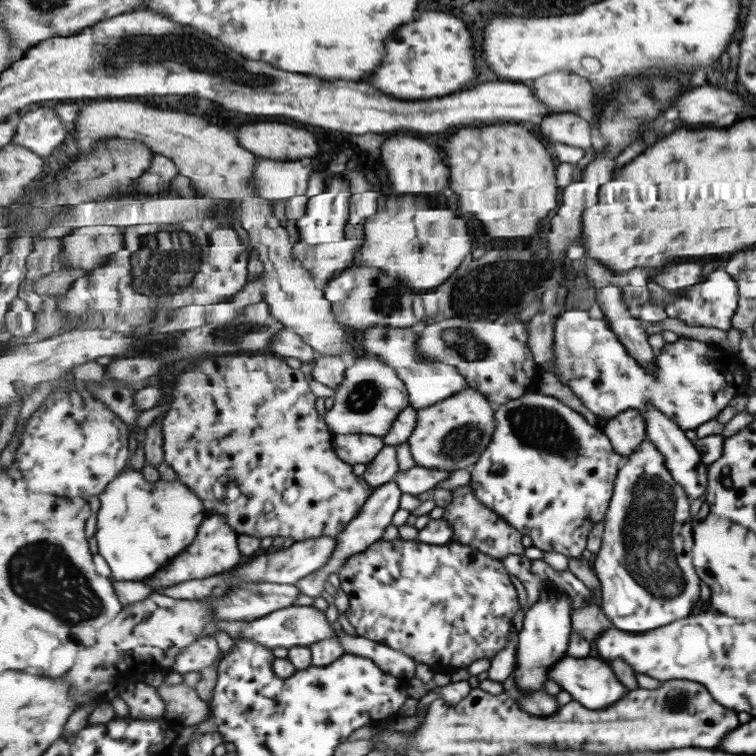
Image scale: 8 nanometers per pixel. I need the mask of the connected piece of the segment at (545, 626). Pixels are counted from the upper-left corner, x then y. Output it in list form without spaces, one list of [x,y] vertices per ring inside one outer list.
[[[541,588],[541,598],[537,604],[525,610],[523,628],[518,633],[517,667],[514,673],[516,686],[525,695],[545,691],[545,682],[549,680],[553,668],[568,656],[572,640],[573,600],[569,593],[555,588]]]

